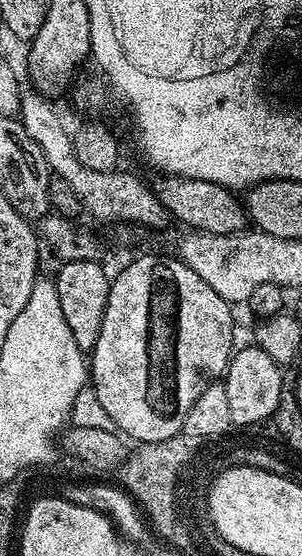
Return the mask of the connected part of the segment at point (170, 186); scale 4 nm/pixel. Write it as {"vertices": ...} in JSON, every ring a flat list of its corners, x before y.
{"vertices":[[173,176,159,177,152,189,158,196,158,203,163,206,167,215,178,222,183,222,190,232,228,236,240,234,247,229,248,215,243,199,235,191,220,184,212,184,208,180,195,178,176,178]]}

